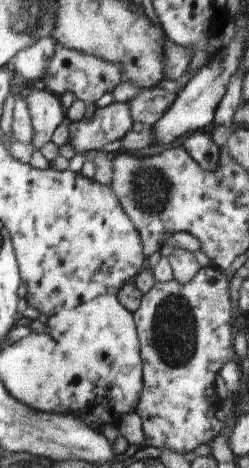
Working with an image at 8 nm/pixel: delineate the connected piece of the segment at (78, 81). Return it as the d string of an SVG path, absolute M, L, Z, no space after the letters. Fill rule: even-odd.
M57 45L52 61L48 63L48 72L44 73L42 83L44 88L54 96L62 97L71 92L77 99L85 101L87 105L95 104L106 93L112 93L122 82L122 70L118 64L105 62L103 59Z

